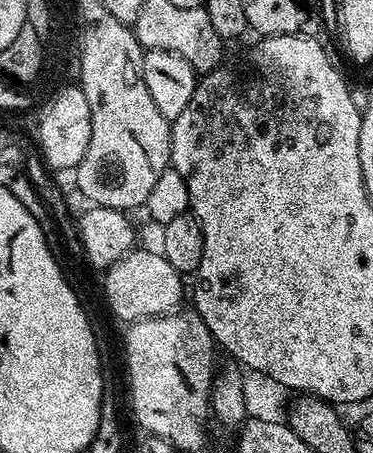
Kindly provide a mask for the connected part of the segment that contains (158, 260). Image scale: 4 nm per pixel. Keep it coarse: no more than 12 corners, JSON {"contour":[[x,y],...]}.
{"contour":[[133,249],[102,277],[120,319],[181,306],[185,280],[159,250]]}

